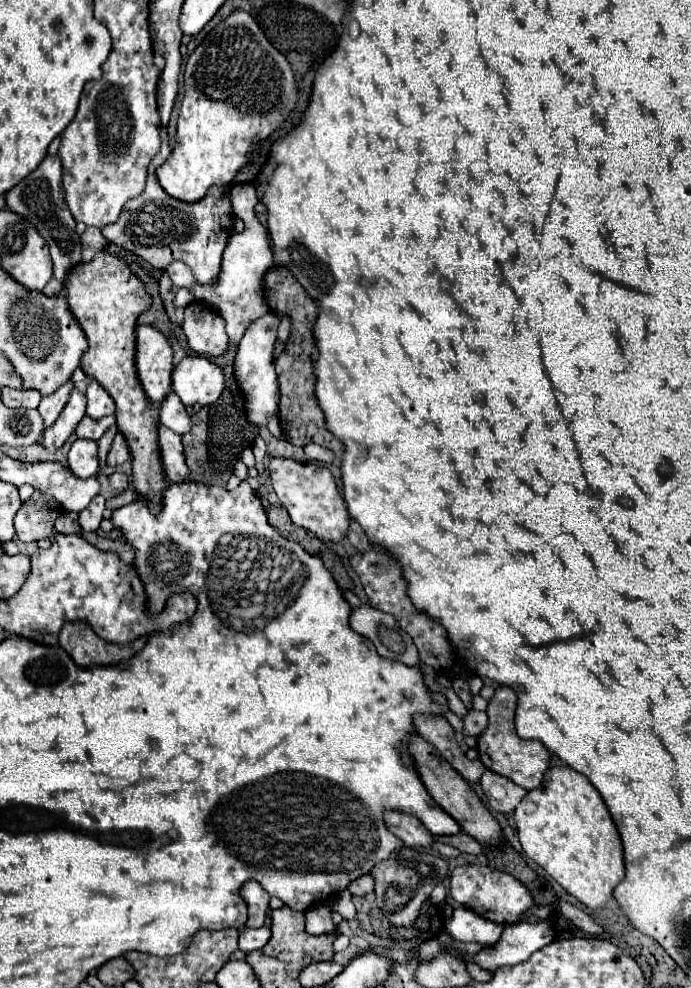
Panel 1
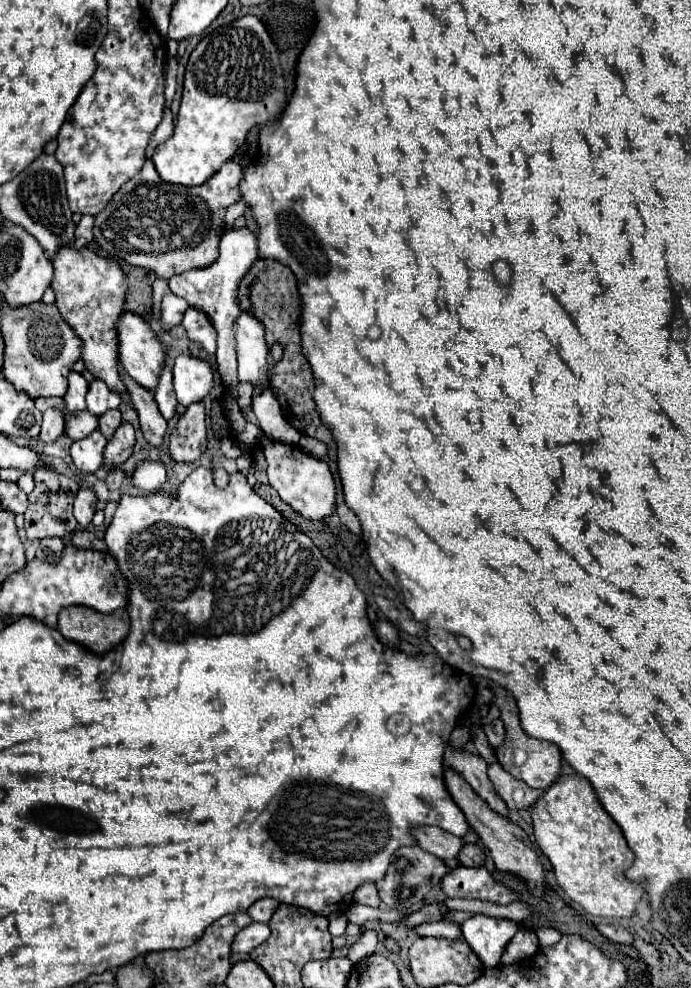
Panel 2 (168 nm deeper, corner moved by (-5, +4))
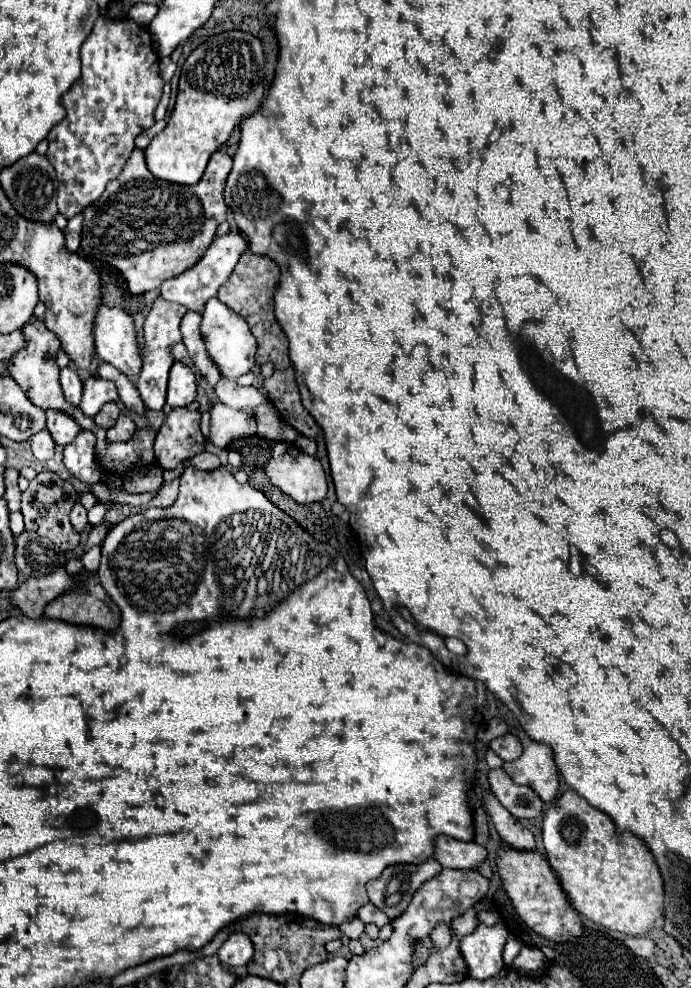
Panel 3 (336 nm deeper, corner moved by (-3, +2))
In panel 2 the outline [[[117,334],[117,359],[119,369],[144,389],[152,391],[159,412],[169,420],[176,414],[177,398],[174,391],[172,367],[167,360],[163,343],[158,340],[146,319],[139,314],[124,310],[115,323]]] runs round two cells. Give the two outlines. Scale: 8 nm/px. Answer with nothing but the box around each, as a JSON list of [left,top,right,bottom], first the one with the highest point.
[[115,310,169,390],[152,364,178,420]]

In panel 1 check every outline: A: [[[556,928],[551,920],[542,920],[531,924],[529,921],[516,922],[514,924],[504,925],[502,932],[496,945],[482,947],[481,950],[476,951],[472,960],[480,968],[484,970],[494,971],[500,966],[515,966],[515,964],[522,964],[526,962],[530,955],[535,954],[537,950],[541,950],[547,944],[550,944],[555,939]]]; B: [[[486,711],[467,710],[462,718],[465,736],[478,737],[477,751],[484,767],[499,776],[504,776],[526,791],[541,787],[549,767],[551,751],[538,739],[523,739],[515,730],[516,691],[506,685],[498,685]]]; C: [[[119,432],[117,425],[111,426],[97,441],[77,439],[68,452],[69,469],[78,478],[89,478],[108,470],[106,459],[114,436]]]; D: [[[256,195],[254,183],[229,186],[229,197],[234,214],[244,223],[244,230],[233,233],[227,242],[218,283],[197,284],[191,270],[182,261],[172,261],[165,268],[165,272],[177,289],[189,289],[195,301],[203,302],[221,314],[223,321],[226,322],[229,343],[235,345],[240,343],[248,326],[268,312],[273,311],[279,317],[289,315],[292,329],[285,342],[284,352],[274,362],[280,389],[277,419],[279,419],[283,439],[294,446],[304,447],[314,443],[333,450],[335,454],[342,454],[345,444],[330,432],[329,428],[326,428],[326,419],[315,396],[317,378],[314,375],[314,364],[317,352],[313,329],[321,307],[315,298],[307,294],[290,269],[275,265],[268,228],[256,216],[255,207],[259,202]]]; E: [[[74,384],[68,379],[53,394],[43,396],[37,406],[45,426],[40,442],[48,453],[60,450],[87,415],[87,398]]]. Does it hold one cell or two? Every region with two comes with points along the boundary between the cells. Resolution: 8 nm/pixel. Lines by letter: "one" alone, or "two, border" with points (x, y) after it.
A: one
B: two, border (486, 711), (487, 723), (478, 736)
C: two, border (97, 441), (97, 459), (100, 471)
D: two, border (275, 265), (265, 273), (263, 279), (265, 300), (271, 310)
E: two, border (75, 387), (70, 392), (57, 418), (45, 428)

